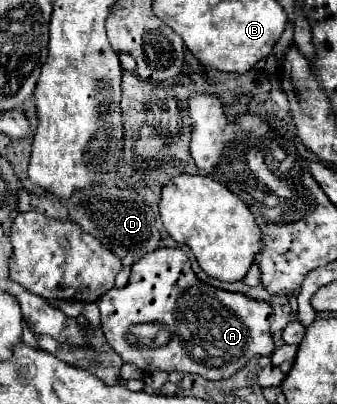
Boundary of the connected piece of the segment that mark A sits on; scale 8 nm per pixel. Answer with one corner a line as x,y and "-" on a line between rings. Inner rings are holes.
157,248
153,254
145,254
141,260
137,260
131,266
131,274
129,274
129,282
123,288
113,288
107,294
103,294
99,300
99,310
101,310
101,326
103,326
103,334
107,336
107,342
113,346
113,350
125,360
135,364
137,368
141,368
143,372
155,372
155,370
165,370
165,372
189,372
189,374
197,374
201,378
207,380
223,380
223,378
231,378
235,372
239,372
251,358
255,356
269,356
275,350
273,344
273,336
271,336
271,322
273,322
273,306
269,302
263,300
253,300
245,294
239,292
227,292
221,288
213,288
205,282
201,282
195,272
191,270
191,262
185,256
185,252
181,252
179,248

